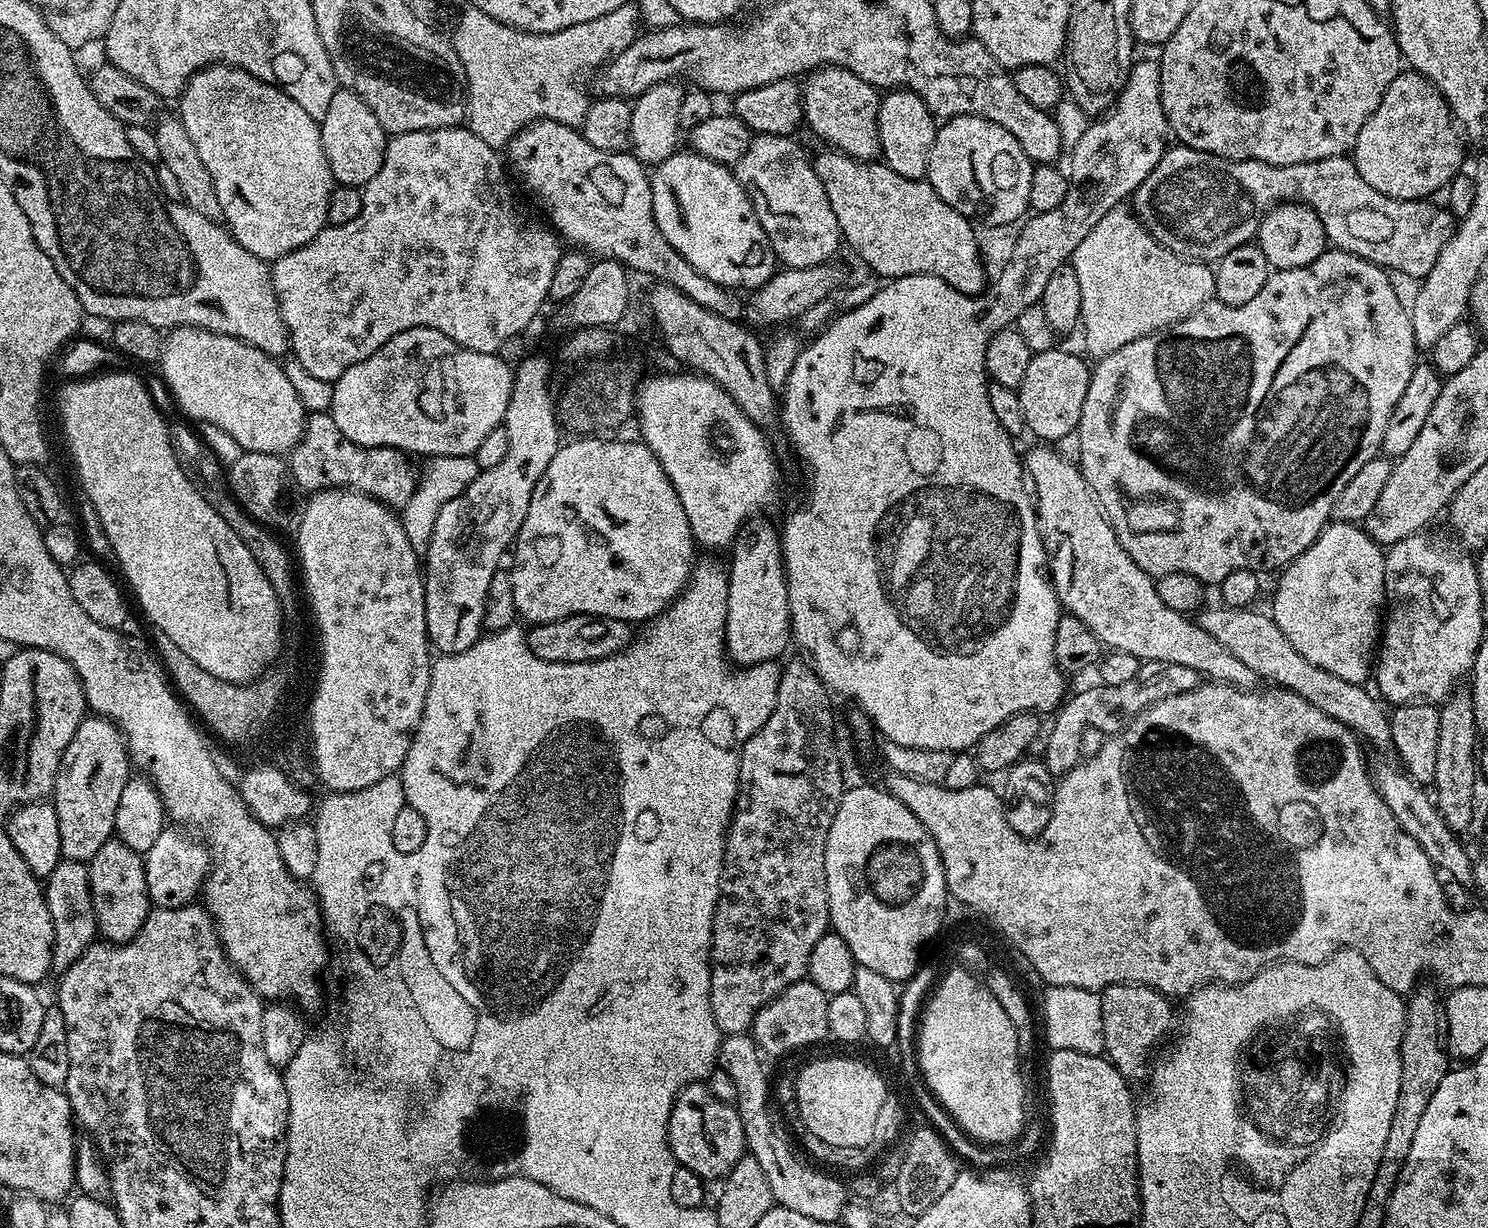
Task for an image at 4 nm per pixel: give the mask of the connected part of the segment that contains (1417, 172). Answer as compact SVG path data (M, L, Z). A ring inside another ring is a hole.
M1404 70L1394 78L1394 82L1390 82L1378 110L1370 114L1366 126L1358 130L1358 138L1350 158L1356 164L1358 174L1362 174L1362 178L1366 178L1366 182L1370 182L1370 186L1374 186L1378 194L1386 194L1389 198L1399 200L1432 198L1439 188L1440 191L1447 189L1448 183L1461 175L1464 144L1460 141L1459 134L1461 135L1458 125L1439 90L1426 77L1411 70Z

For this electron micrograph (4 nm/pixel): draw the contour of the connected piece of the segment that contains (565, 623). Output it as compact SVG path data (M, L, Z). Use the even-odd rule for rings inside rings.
M567 616L554 622L534 624L527 629L528 649L538 658L555 664L588 664L615 652L623 652L634 639L633 625L627 620L605 616Z

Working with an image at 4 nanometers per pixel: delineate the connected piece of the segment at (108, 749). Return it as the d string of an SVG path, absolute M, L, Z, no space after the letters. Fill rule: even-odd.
M95 714L85 715L83 722L74 730L74 738L70 738L70 746L62 754L62 762L58 766L56 785L52 788L50 803L58 814L58 834L62 838L61 857L65 860L83 860L91 862L99 848L113 839L114 813L118 811L118 802L122 795L122 786L130 778L130 757L124 736L111 720Z

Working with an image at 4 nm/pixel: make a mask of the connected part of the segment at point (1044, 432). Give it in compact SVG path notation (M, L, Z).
M1059 346L1047 348L1045 352L1034 352L1030 366L1026 366L1026 375L1018 389L1022 402L1025 429L1037 436L1037 441L1064 440L1075 433L1082 418L1082 402L1086 402L1088 393L1089 365L1084 365L1083 355L1063 352Z

